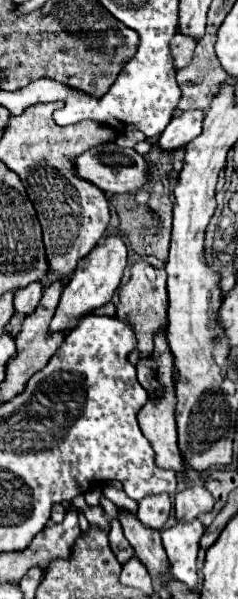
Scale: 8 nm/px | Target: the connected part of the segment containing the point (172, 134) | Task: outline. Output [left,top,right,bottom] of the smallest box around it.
[159,109,205,151]

